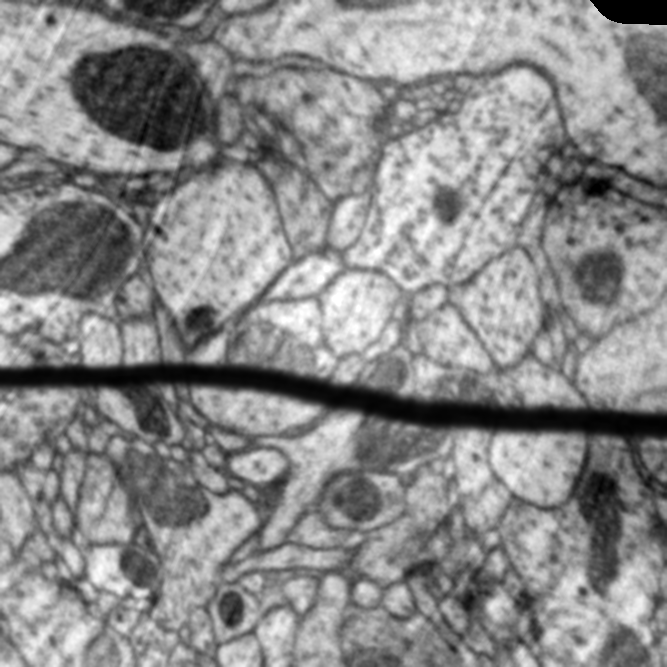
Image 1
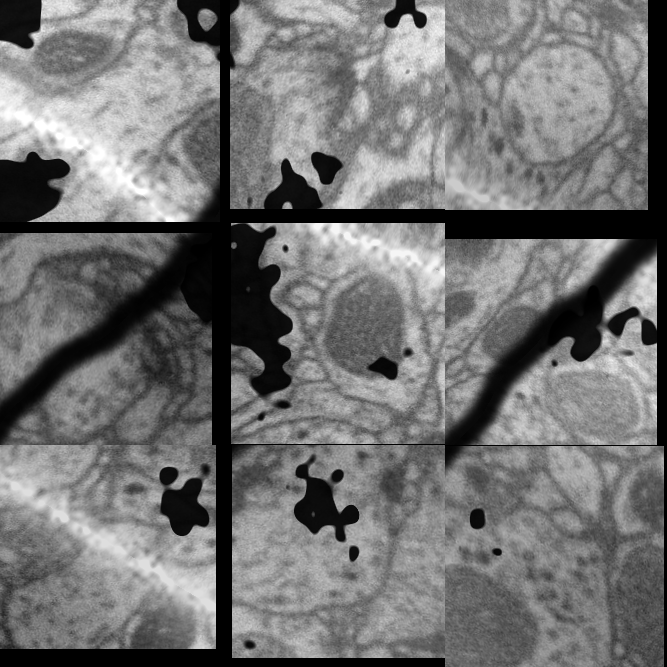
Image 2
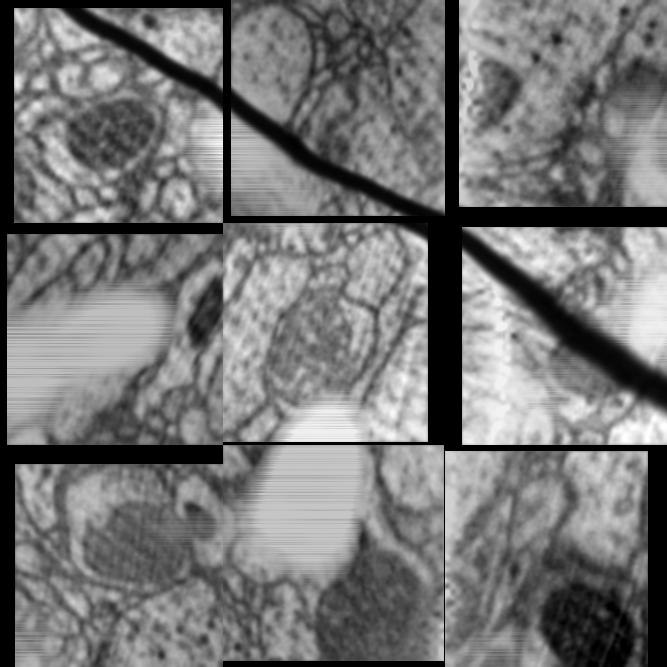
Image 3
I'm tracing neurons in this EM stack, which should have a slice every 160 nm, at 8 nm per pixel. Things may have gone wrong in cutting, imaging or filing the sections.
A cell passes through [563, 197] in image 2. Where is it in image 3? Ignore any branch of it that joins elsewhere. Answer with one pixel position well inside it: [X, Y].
[179, 112]

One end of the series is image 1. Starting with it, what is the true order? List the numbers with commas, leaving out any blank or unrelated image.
1, 3, 2

